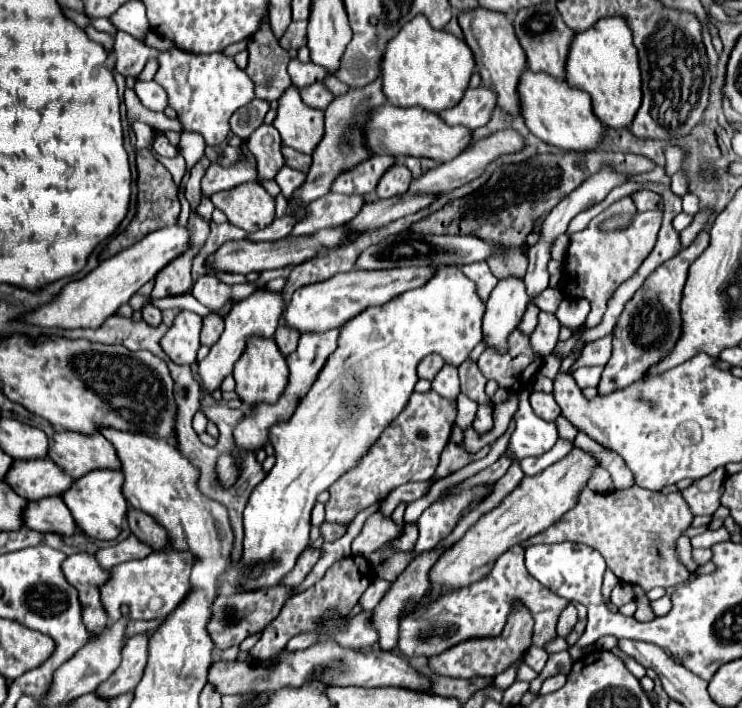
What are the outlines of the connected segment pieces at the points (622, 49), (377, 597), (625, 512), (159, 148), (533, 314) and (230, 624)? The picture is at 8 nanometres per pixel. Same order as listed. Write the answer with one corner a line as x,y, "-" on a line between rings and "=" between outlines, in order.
604,17
590,29
574,35
566,61
566,81
590,95
592,111
606,127
620,129
632,123
642,97
640,69
632,31
622,17
=
376,577
376,579
372,581
372,585
370,585
370,587
364,591
364,595
360,597
362,609
374,609
374,607
382,601
382,597
384,597
386,591
390,589
390,585
392,585
392,581
386,581
386,579
=
636,485
628,487
628,489
614,489
612,493
594,493
588,487
580,491
578,501
574,505
574,509
570,509
568,513
562,515
560,521
552,523
550,527
546,527
544,531
536,533
534,537
530,537
528,541
522,541
520,545
526,549
530,545
538,545
538,543
560,543
560,541
576,541
576,543
584,543
594,547
596,551
602,553
602,557
606,559
608,569
618,577
620,583
628,583
628,585
640,585
644,591
650,591
654,587
674,587
680,585
684,581
690,579
690,571
680,563
678,553
676,553
676,541
678,537
690,527
694,515
688,509
688,503
682,499
680,491
678,493
652,493
652,491
644,491
=
160,135
160,137
154,141
154,151
156,151
158,155
162,155
162,157
174,157
174,155
178,153
178,149
168,143
166,135
=
530,303
528,309
526,309
526,313
524,313
524,317
522,317
520,331
524,331
524,333
532,333
534,327
536,327
536,323
538,323
538,313
540,313
540,309
538,309
534,303
=
276,585
276,587
264,587
254,591
236,591
232,595
218,595
212,603
212,617
208,619
208,635
212,637
214,645
218,649
228,649
234,645
240,645
248,635
254,635
262,631
276,613
280,613
280,605
292,595
292,587

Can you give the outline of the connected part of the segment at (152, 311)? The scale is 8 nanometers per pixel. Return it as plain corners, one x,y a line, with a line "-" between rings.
150,303
142,309
142,315
144,315
144,321
146,321
148,325
152,325
152,327
158,327
158,325
162,323
162,313
160,313
156,307
152,307

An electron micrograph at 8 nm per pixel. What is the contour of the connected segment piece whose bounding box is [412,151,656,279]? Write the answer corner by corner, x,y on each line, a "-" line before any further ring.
590,151
590,153
558,153
558,155
536,155
526,163
520,165
502,165
496,169
496,173
490,177
490,181
480,187
476,193
456,199
448,205
444,205
434,215
418,221
412,229
416,233
436,233
436,235
460,235
460,233
472,233
484,241
496,241
496,243
510,243
510,249
500,255
492,257
488,261
492,273
498,279
506,277
520,277
524,279
528,259
520,253
520,243
524,243
526,235
532,231
534,223
550,213
552,207
556,207
568,193
572,193
578,185
582,185
590,175
594,175
602,163
616,165
616,169
636,175
644,171
652,171
656,165
642,157
632,153
608,153
608,151

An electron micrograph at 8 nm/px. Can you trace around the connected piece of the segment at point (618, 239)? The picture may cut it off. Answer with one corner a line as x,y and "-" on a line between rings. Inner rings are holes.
624,197
624,199
616,201
616,203
612,203
608,209
604,209
600,215
596,215
584,231
574,233
570,237
568,255
566,255
566,261
564,261
564,279
562,279
562,283
564,283
564,289
568,291
568,295
584,297
584,299
590,301
592,311
590,311
590,315
586,319
588,327
596,327
602,321
608,297
616,291
618,285
622,285
626,279
630,279
638,271
642,261
650,255
650,251
656,245
656,235
660,231
660,225
662,225
662,211
638,213
634,201
630,197
-
616,213
632,213
632,215
636,215
630,229
610,233
610,235
602,233
598,229
598,225
604,219
608,219
610,215
616,215

